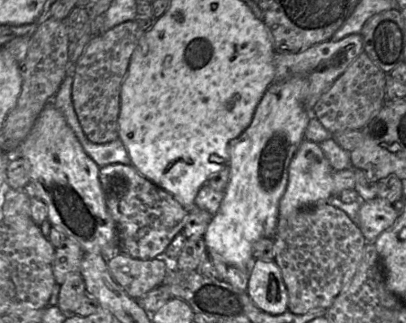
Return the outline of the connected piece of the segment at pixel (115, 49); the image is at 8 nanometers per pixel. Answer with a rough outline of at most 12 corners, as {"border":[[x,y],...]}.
{"border":[[123,22],[92,37],[72,102],[92,143],[119,138],[121,87],[144,33]]}

